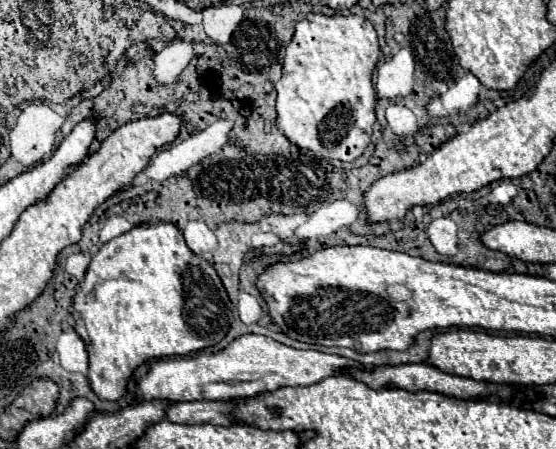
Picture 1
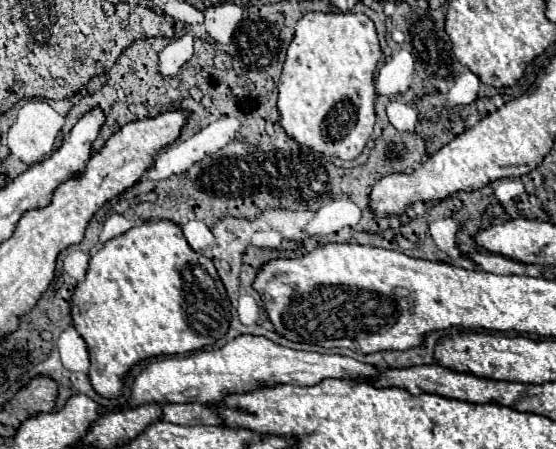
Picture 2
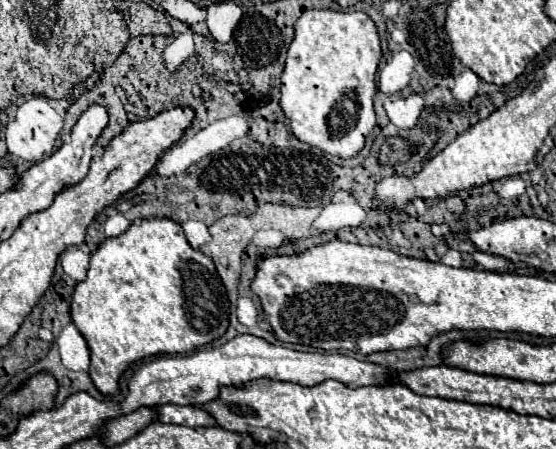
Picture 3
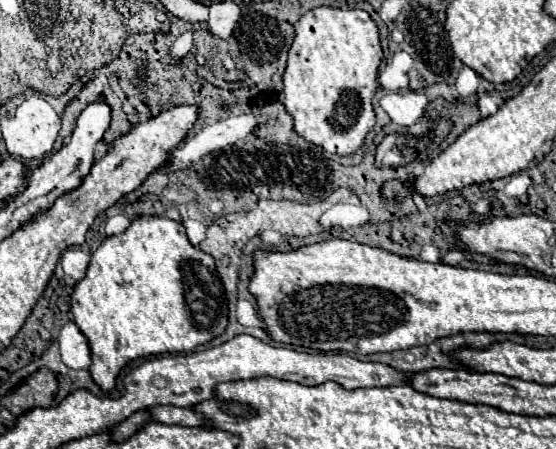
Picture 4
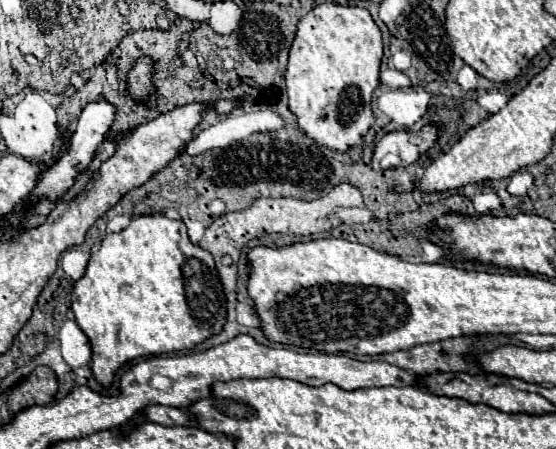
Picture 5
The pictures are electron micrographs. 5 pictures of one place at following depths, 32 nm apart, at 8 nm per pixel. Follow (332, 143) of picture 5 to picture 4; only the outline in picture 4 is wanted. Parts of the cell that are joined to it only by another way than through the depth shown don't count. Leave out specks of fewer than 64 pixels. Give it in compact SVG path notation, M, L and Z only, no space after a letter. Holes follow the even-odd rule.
M318 6L306 12L296 24L296 36L288 50L288 66L284 72L286 110L294 116L294 130L308 142L322 146L332 154L352 154L364 144L366 134L374 126L372 98L378 88L378 66L382 62L380 32L366 10Z

